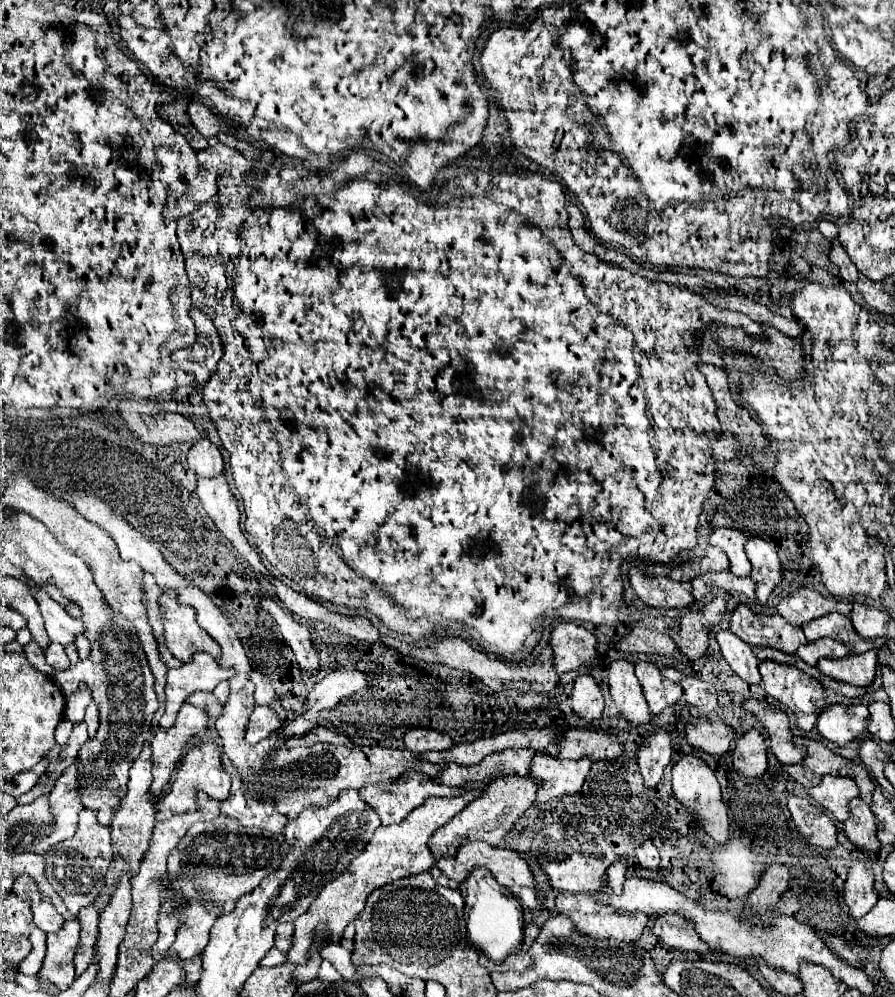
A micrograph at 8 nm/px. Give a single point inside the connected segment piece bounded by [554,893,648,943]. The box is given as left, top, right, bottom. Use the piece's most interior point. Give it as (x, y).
(590, 918)

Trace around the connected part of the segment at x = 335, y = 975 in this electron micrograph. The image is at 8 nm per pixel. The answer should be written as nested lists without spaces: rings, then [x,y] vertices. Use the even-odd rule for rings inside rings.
[[[322,961],[320,973],[318,973],[316,979],[318,979],[318,981],[340,981],[342,977],[340,977],[340,973],[338,973],[328,961]]]

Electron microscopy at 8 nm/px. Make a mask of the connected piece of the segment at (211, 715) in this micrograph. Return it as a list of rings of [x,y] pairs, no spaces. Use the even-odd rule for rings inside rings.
[[[200,691],[200,693],[194,693],[192,697],[188,697],[188,703],[194,705],[194,707],[200,707],[208,713],[208,719],[210,723],[214,723],[216,717],[220,717],[222,713],[222,705],[216,701],[216,697],[212,693],[206,693],[206,691]]]

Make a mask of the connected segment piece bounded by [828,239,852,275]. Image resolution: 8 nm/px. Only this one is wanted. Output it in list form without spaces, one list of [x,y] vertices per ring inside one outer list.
[[[834,239],[832,241],[832,249],[830,249],[830,261],[842,271],[842,275],[850,275],[850,267],[852,267],[852,261],[850,261],[850,257],[848,257],[848,253],[844,251],[844,247],[840,245],[840,241],[838,239]]]

